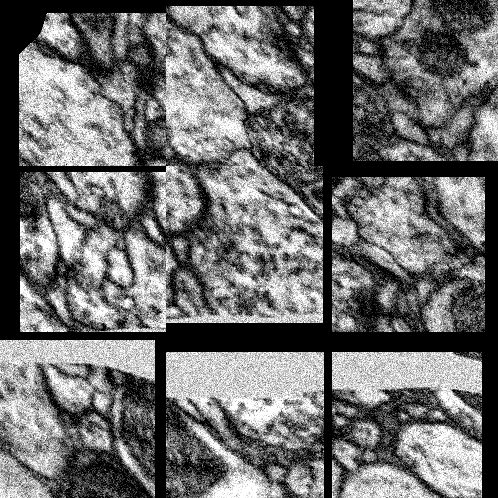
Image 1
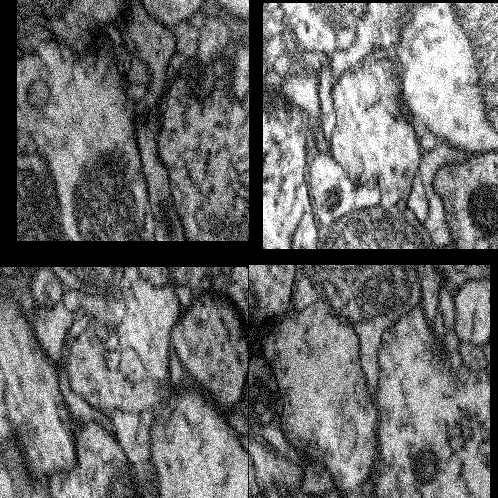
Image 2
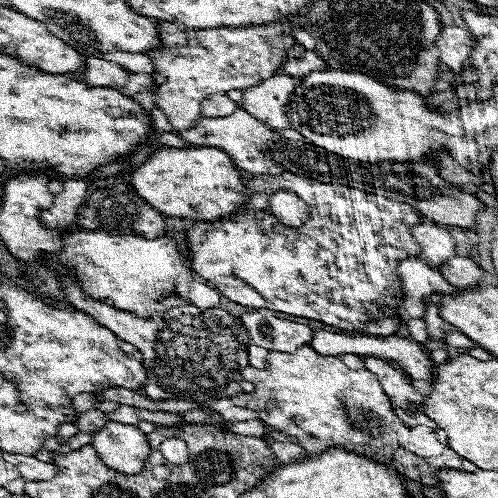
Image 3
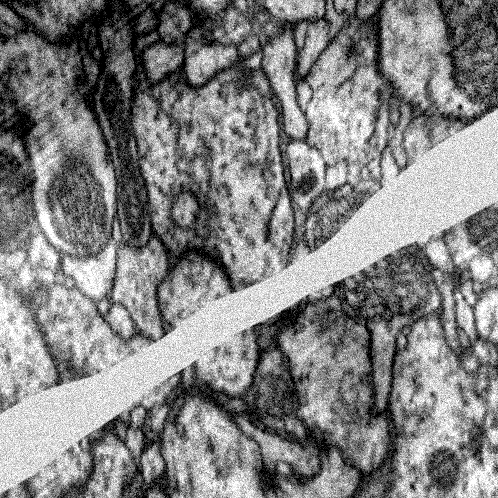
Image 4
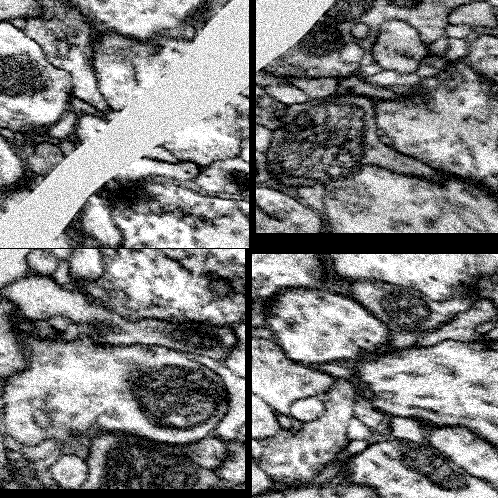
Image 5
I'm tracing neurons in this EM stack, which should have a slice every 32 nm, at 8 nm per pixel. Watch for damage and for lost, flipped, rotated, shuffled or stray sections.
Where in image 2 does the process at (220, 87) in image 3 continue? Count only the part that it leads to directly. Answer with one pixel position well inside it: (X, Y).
(109, 391)

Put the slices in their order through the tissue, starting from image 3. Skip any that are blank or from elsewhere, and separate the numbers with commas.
3, 4, 5, 2, 1

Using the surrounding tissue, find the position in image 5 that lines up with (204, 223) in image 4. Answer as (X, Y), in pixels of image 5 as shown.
(235, 276)

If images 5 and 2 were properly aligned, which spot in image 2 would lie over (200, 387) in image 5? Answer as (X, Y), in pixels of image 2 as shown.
(121, 236)

